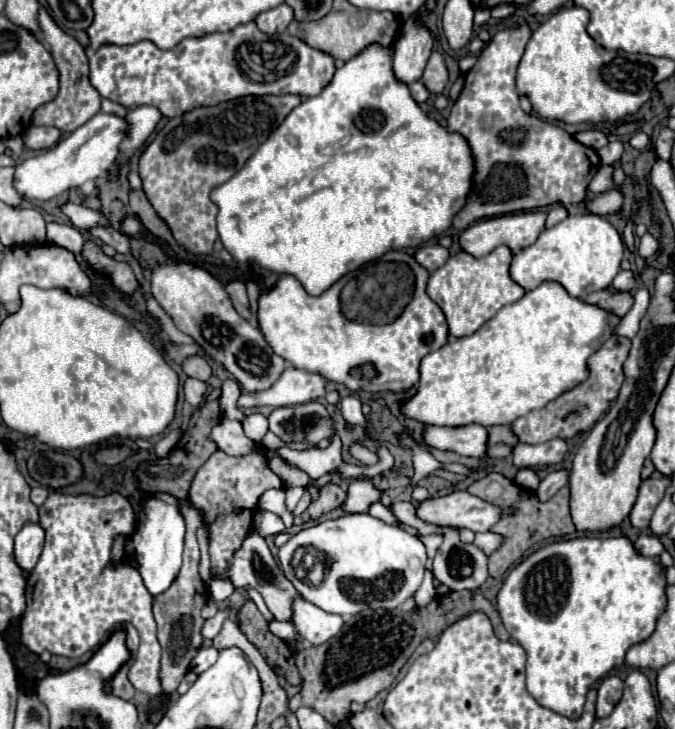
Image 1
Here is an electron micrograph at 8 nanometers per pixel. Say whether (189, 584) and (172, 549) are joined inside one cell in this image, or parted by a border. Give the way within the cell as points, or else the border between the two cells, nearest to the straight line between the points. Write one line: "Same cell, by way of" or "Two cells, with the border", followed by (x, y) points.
Two cells, with the border (153, 599), (167, 593), (168, 588), (176, 581), (183, 564), (186, 525), (181, 510)

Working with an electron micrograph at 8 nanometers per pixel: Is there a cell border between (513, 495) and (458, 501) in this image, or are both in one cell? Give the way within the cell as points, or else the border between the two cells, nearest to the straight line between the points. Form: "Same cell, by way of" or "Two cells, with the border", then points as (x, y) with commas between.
Two cells, with the border (467, 491), (474, 496), (478, 496), (478, 498), (482, 498), (482, 500), (486, 500), (486, 502), (497, 504), (505, 510), (505, 516), (491, 531)

